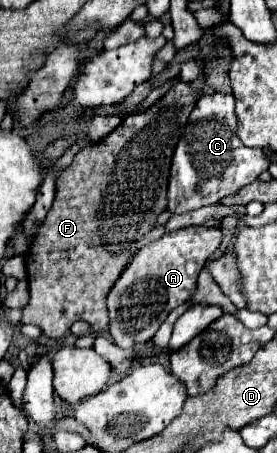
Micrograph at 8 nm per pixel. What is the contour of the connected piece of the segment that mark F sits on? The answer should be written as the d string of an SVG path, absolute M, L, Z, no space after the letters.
M177 81L165 97L153 103L147 111L125 117L123 123L111 135L107 135L107 139L93 143L91 149L79 151L73 163L59 173L55 201L47 217L41 221L37 235L31 243L31 249L25 255L31 297L29 303L23 307L21 323L37 325L43 331L43 335L51 339L63 337L75 321L89 323L91 331L109 329L107 293L119 279L131 255L135 253L137 241L141 241L143 235L155 229L157 217L167 207L171 159L181 137L181 131L191 111L195 109L197 91L199 81Z

